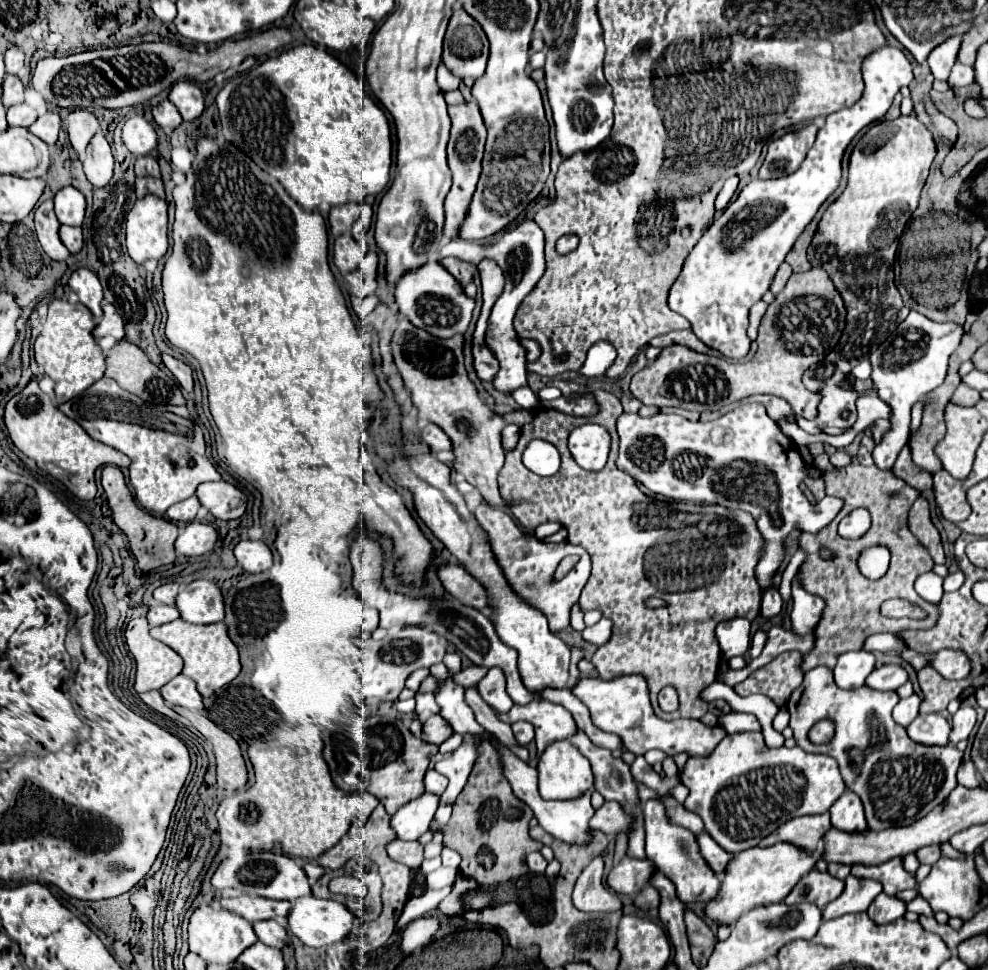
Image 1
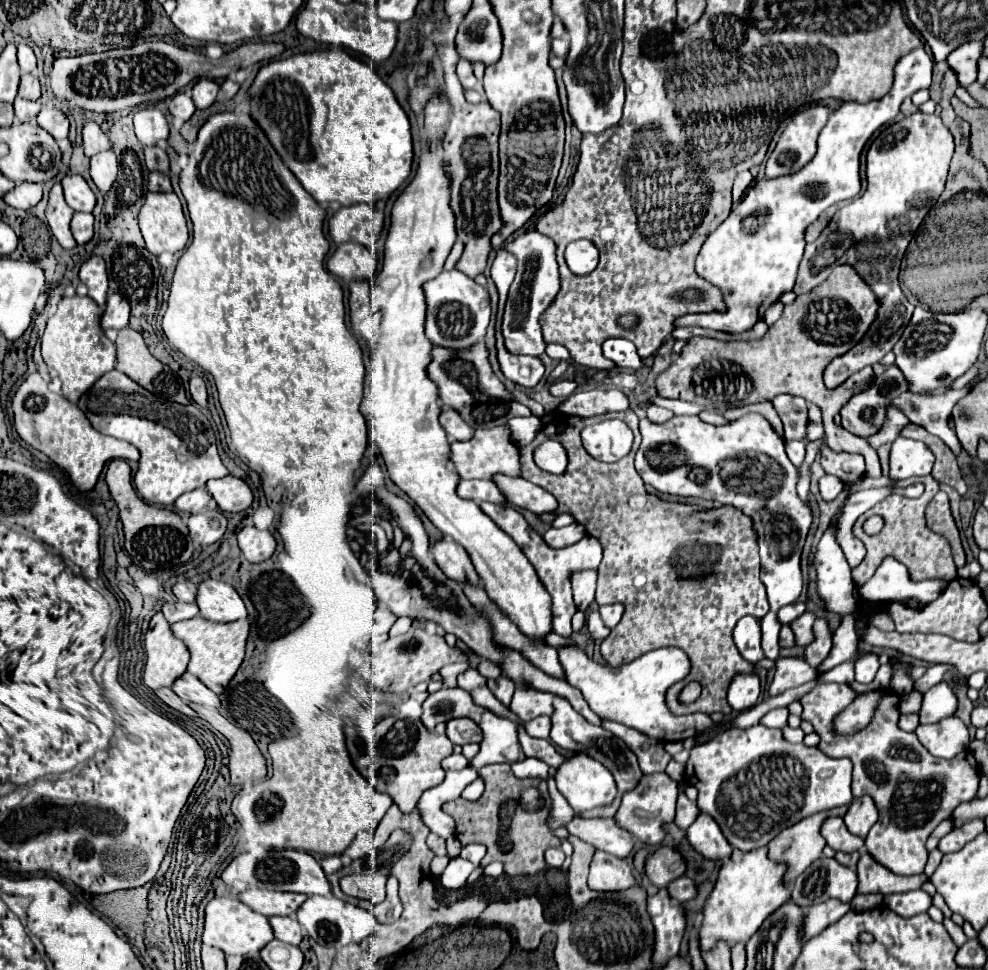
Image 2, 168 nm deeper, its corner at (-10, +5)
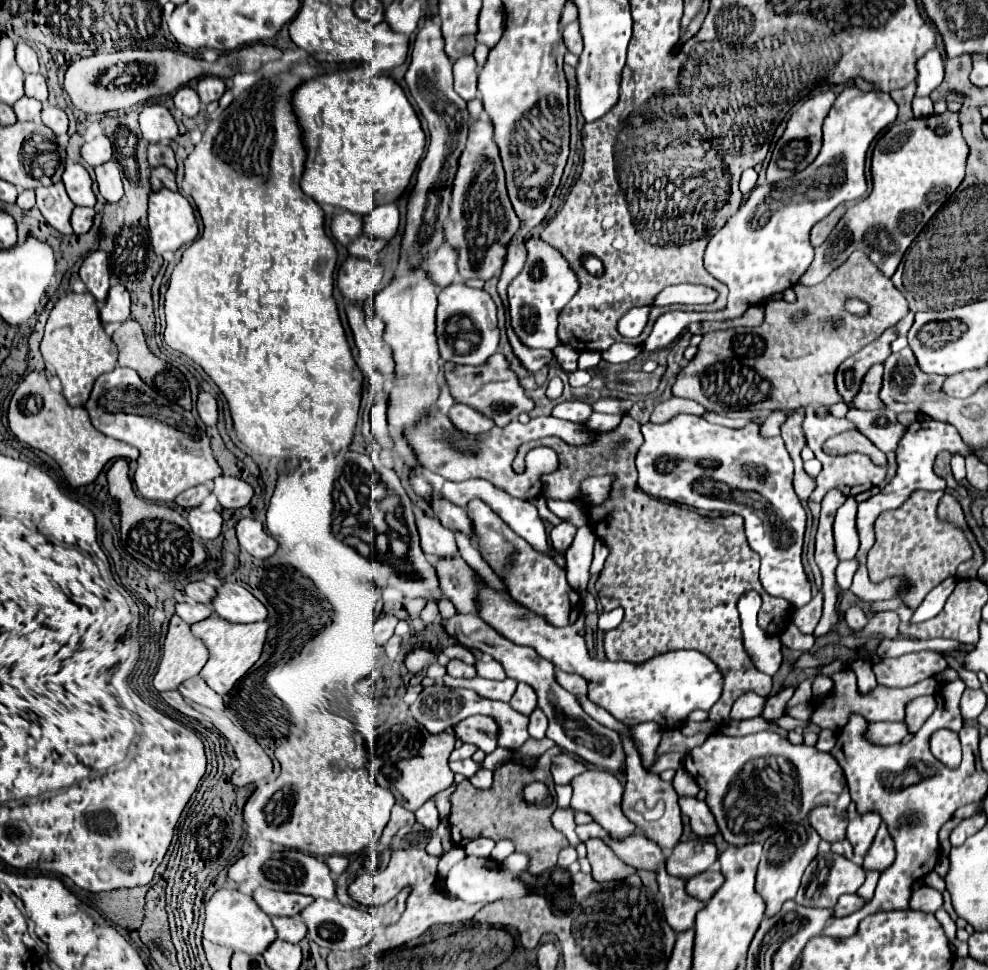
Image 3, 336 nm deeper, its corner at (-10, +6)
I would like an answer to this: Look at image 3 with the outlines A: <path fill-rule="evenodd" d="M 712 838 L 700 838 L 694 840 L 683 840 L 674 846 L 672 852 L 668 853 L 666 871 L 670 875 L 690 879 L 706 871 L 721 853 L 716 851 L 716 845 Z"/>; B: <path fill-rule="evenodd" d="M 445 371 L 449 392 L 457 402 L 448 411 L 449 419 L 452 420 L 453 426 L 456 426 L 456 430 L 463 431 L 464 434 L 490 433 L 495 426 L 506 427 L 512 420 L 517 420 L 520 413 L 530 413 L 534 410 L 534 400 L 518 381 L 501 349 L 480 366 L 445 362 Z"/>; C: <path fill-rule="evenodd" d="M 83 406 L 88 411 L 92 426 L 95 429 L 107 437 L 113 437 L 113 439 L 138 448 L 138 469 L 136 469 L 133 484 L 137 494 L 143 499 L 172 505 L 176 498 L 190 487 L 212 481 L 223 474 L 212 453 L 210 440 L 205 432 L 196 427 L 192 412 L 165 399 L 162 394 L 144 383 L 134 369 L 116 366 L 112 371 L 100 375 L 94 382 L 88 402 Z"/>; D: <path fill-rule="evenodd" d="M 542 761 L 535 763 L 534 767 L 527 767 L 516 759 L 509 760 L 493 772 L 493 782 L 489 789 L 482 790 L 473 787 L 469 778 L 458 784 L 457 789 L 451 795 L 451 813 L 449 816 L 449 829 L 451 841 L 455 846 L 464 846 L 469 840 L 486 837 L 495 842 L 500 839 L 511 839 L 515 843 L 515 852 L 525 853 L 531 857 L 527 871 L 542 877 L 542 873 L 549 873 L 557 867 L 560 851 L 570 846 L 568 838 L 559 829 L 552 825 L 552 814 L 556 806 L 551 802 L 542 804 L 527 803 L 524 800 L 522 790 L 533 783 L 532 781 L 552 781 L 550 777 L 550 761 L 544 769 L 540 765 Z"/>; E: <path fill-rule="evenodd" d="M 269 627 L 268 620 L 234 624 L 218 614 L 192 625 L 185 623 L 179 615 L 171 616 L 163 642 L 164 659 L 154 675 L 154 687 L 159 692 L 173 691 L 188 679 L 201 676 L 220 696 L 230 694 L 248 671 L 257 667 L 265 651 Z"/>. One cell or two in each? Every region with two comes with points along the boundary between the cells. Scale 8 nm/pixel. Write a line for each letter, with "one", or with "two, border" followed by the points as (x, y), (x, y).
A: one
B: two, border (457, 402), (462, 402), (476, 408), (495, 425)
C: one
D: one
E: two, border (191, 625), (191, 632), (204, 644), (208, 651), (207, 660), (201, 668), (199, 675)

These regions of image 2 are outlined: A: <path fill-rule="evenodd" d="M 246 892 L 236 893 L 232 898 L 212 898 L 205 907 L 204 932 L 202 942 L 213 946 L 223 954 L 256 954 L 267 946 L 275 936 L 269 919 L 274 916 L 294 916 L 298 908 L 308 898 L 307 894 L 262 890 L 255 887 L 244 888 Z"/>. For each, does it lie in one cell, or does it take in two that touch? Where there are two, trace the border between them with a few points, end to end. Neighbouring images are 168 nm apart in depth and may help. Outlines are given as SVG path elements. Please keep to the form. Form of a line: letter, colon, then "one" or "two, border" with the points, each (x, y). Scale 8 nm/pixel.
A: two, border (235, 894), (238, 899), (252, 909), (269, 918)

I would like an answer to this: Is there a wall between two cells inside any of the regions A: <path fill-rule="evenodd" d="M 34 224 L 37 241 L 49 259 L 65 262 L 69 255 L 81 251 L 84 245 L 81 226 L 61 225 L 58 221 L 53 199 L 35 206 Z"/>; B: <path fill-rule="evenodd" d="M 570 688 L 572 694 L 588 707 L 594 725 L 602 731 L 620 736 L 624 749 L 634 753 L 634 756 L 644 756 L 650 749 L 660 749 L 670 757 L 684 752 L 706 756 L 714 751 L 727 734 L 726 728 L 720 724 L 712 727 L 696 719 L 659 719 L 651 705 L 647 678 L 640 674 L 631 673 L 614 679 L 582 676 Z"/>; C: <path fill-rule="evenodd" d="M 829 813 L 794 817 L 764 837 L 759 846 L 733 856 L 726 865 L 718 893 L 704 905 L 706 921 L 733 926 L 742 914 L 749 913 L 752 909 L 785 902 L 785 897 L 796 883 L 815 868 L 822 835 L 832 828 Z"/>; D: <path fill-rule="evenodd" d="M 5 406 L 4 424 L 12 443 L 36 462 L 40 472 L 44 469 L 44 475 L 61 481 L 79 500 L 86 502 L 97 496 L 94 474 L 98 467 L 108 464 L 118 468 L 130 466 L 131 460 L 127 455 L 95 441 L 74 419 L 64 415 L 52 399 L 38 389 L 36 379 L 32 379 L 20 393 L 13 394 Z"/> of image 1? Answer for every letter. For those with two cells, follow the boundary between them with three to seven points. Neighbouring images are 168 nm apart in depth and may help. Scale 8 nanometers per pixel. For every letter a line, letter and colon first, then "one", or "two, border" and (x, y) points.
A: two, border (61, 225), (58, 228), (59, 238), (71, 253)
B: one
C: two, border (759, 847), (786, 842), (805, 851), (817, 852)
D: one

